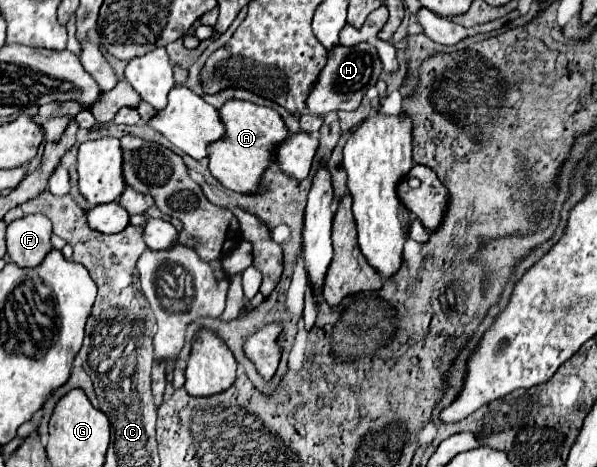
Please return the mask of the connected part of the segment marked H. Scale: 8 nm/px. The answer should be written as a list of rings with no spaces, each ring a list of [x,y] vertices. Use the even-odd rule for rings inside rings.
[[[362,42],[356,46],[336,46],[334,52],[328,56],[326,68],[320,72],[320,78],[314,84],[314,90],[308,96],[306,110],[314,114],[322,114],[322,116],[332,110],[334,112],[356,110],[366,90],[378,82],[380,74],[382,74],[382,62],[372,42]]]

